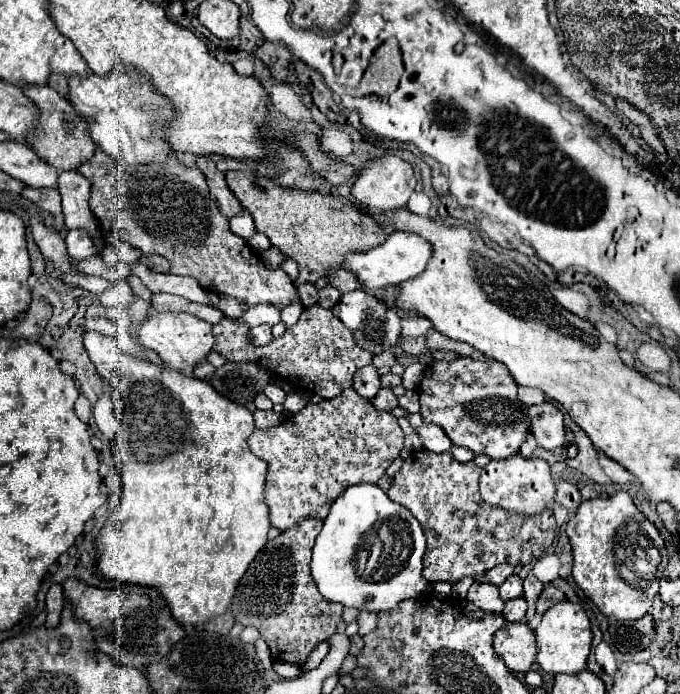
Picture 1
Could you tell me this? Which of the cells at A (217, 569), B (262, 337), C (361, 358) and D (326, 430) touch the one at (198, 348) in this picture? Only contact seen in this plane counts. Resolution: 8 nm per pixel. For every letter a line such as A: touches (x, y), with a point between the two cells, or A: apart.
A: touches (179, 371)
B: apart
C: touches (214, 336)
D: apart

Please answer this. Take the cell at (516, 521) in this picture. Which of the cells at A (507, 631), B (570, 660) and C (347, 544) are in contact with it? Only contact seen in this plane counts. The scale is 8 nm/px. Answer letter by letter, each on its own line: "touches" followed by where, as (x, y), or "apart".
A: apart
B: apart
C: touches (419, 525)

